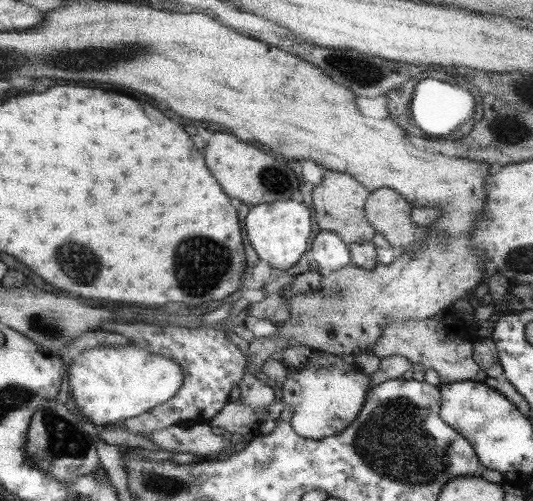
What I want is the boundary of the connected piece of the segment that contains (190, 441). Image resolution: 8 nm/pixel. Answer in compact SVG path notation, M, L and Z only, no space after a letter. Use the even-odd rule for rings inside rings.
M207 422L195 423L188 427L171 425L163 430L144 434L144 438L157 444L161 450L191 452L191 454L199 454L199 456L218 454L221 450L234 451L236 443L236 439L229 435L213 434L212 428Z

